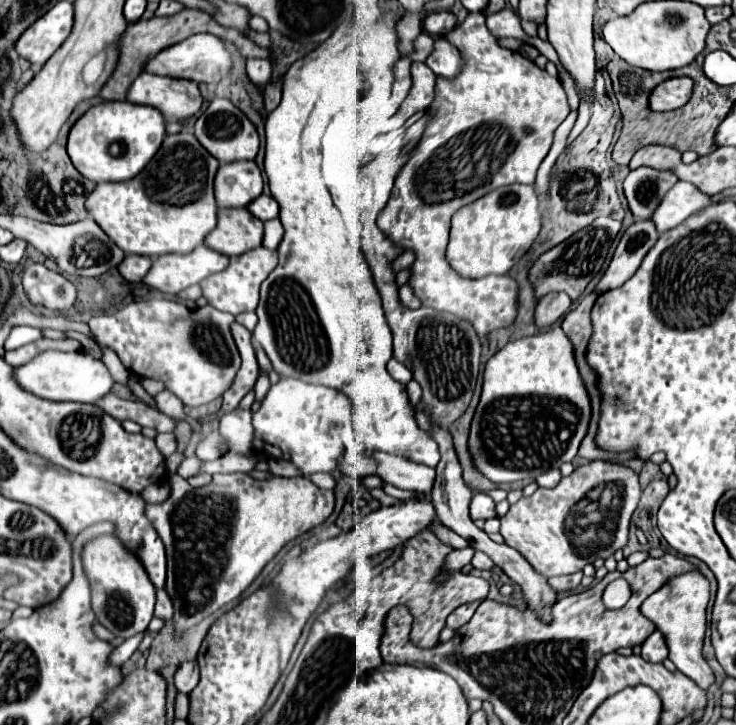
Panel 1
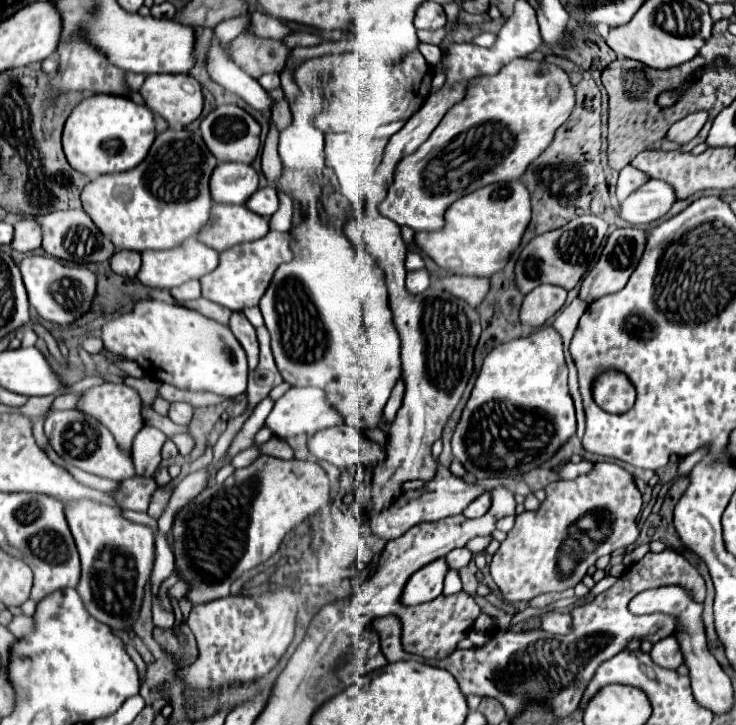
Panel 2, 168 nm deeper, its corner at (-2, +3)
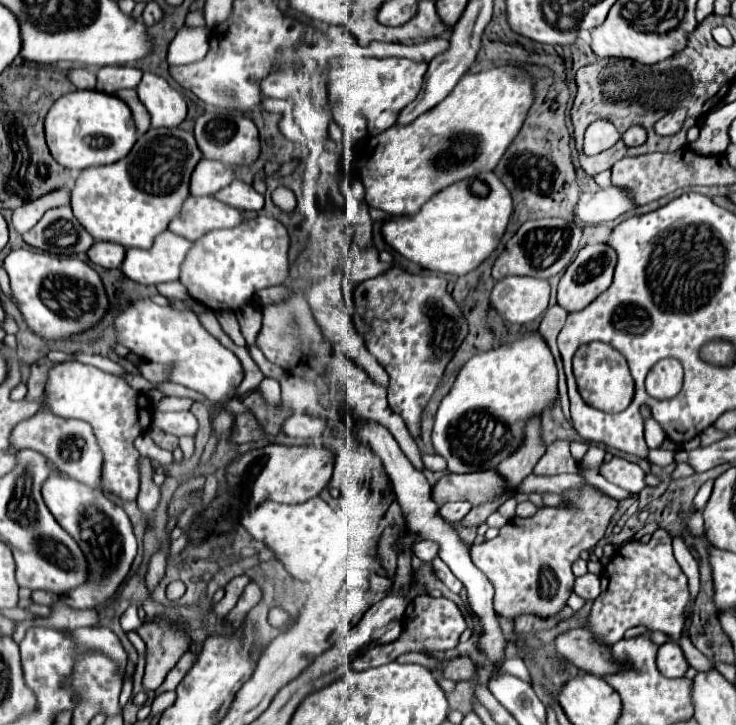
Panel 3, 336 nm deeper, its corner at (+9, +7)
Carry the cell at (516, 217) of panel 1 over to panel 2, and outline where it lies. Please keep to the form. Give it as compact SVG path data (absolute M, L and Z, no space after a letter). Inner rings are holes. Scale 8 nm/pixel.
M508 180L488 184L458 198L448 206L444 226L436 232L416 232L414 244L450 274L488 278L506 266L508 256L518 248L528 222L530 194L520 180Z

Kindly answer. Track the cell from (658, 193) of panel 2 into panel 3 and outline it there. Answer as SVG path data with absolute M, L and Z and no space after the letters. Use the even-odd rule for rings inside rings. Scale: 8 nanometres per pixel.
M609 186L595 194L583 194L575 214L581 218L581 224L597 224L605 220L615 220L625 212L637 208L633 194L623 186Z

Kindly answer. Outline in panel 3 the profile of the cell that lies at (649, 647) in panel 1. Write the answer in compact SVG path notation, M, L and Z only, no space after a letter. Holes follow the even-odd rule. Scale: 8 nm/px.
M665 642L659 646L657 650L657 668L663 676L667 678L677 678L677 676L683 676L685 670L687 670L687 662L683 658L683 652L679 648L677 642Z

